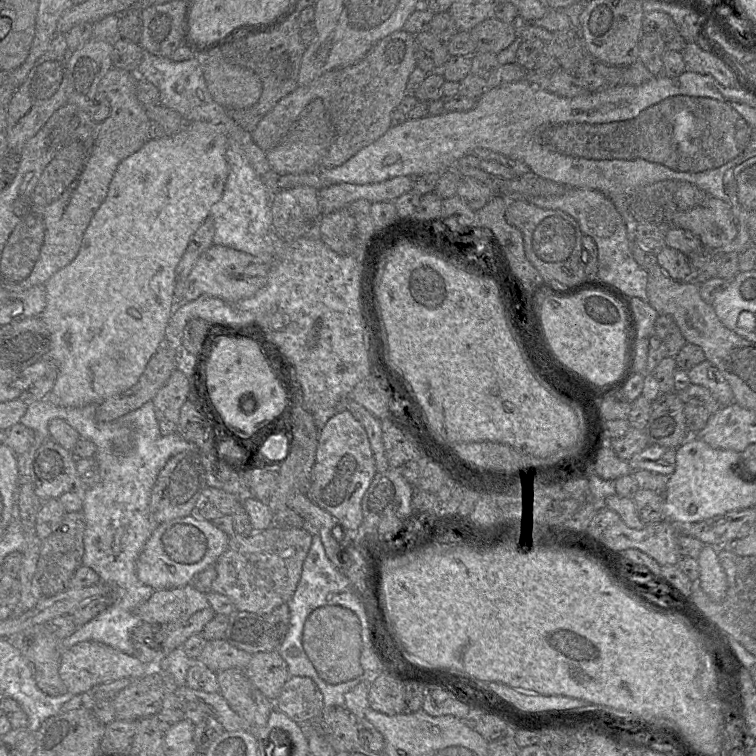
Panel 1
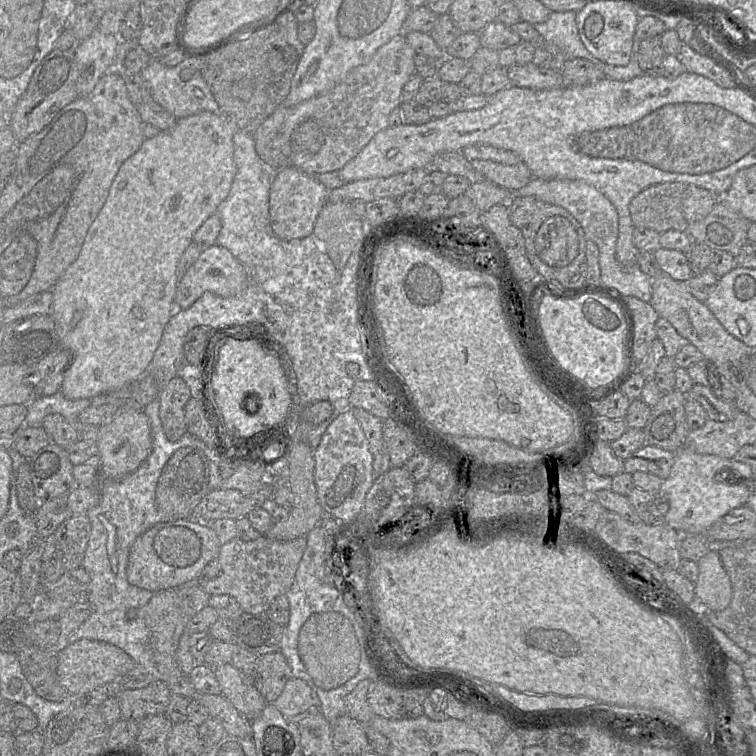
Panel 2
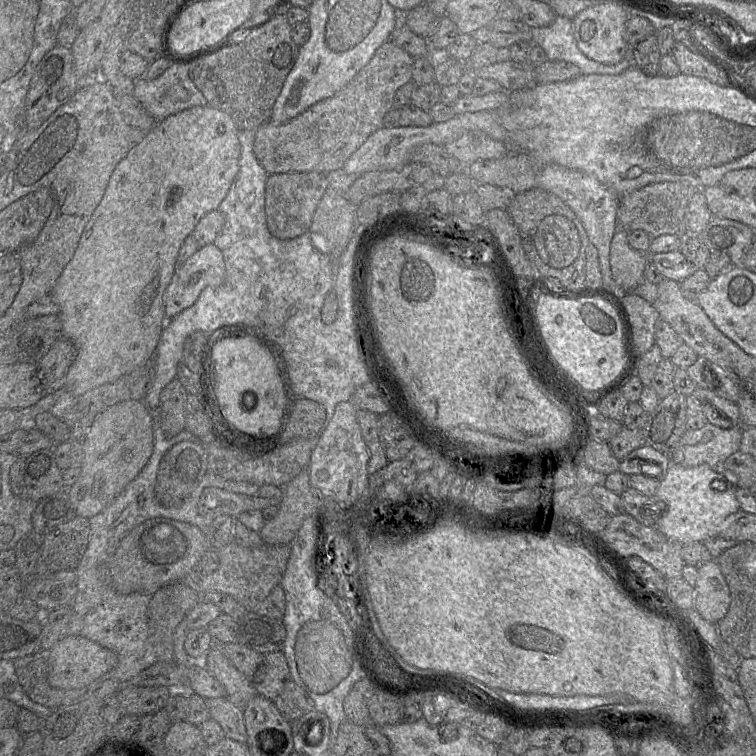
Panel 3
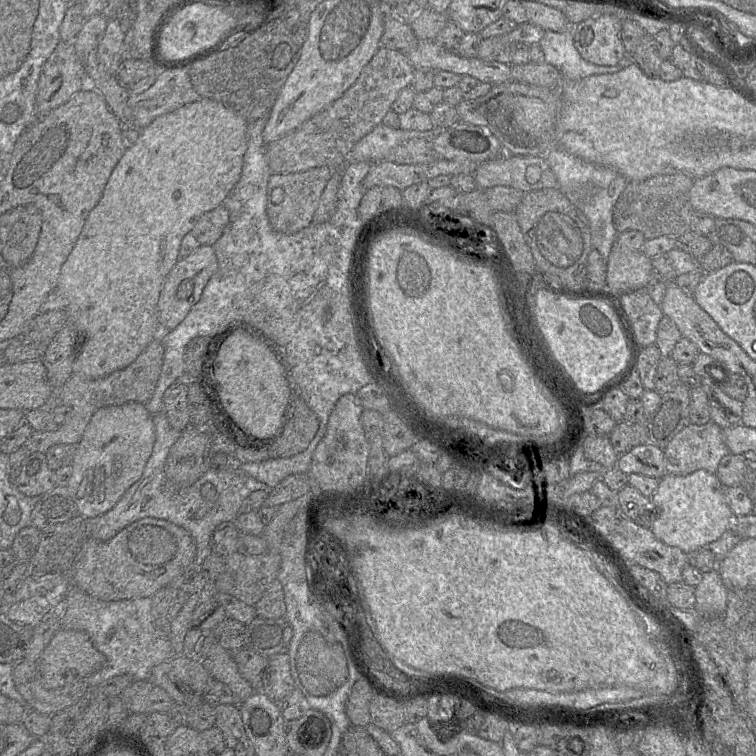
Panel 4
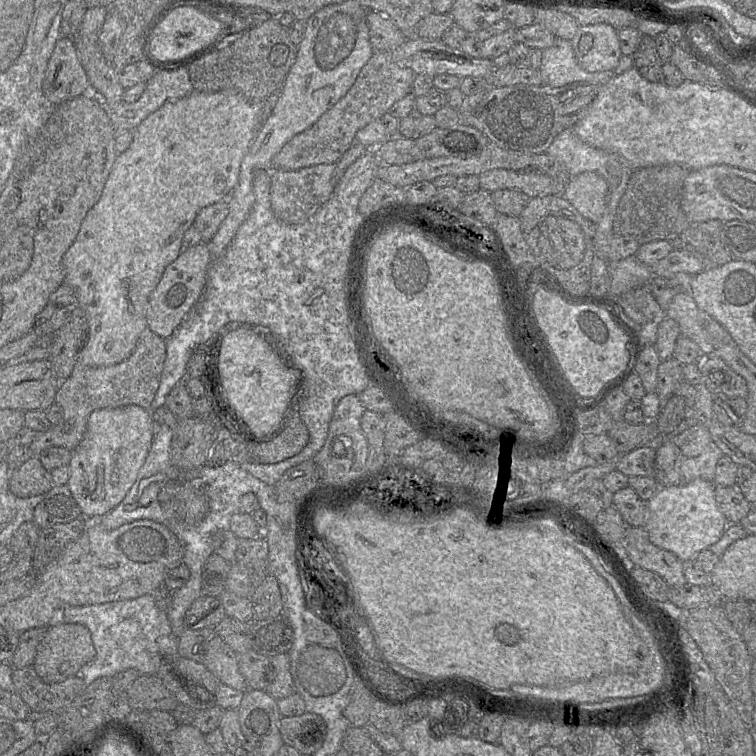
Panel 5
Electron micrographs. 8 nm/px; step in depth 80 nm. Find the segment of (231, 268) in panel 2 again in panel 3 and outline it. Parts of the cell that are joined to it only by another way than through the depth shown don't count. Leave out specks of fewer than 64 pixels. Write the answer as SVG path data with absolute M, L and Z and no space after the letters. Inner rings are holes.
M214 244L200 246L183 265L178 266L164 292L166 319L172 319L192 306L206 287L218 287L225 280L223 254Z

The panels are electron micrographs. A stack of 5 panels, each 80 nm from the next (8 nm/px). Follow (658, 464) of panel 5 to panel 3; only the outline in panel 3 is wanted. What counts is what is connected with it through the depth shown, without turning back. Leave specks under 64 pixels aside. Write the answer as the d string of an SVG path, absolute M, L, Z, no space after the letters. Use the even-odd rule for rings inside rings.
M707 423L700 429L689 429L669 455L671 464L683 467L707 464L716 472L721 471L724 473L723 463L730 455L739 450L742 432L743 426L721 428L711 423Z

